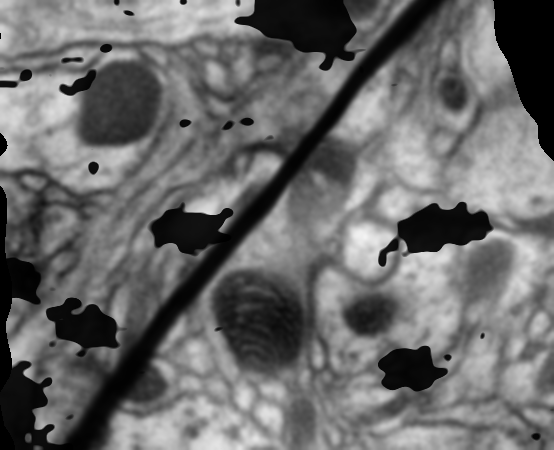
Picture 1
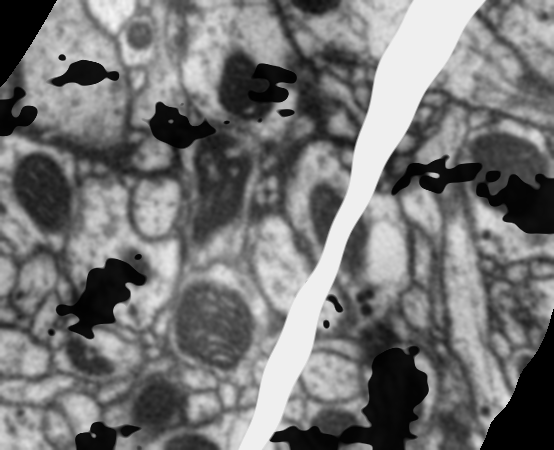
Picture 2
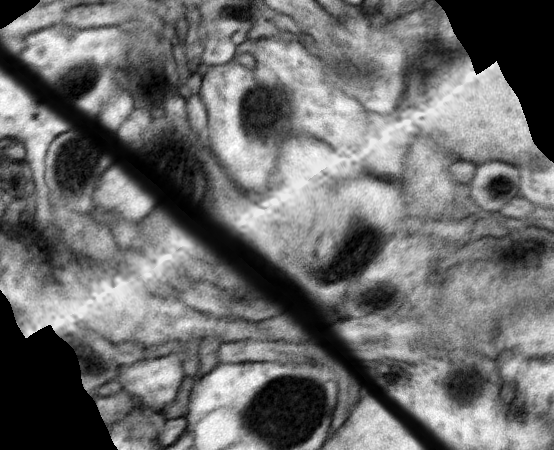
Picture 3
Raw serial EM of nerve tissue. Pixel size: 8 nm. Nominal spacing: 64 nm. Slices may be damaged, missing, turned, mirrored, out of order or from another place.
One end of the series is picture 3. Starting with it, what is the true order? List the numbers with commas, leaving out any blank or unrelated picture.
3, 1, 2

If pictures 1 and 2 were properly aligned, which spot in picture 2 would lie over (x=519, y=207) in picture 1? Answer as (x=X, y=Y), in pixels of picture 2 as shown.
(x=50, y=114)

